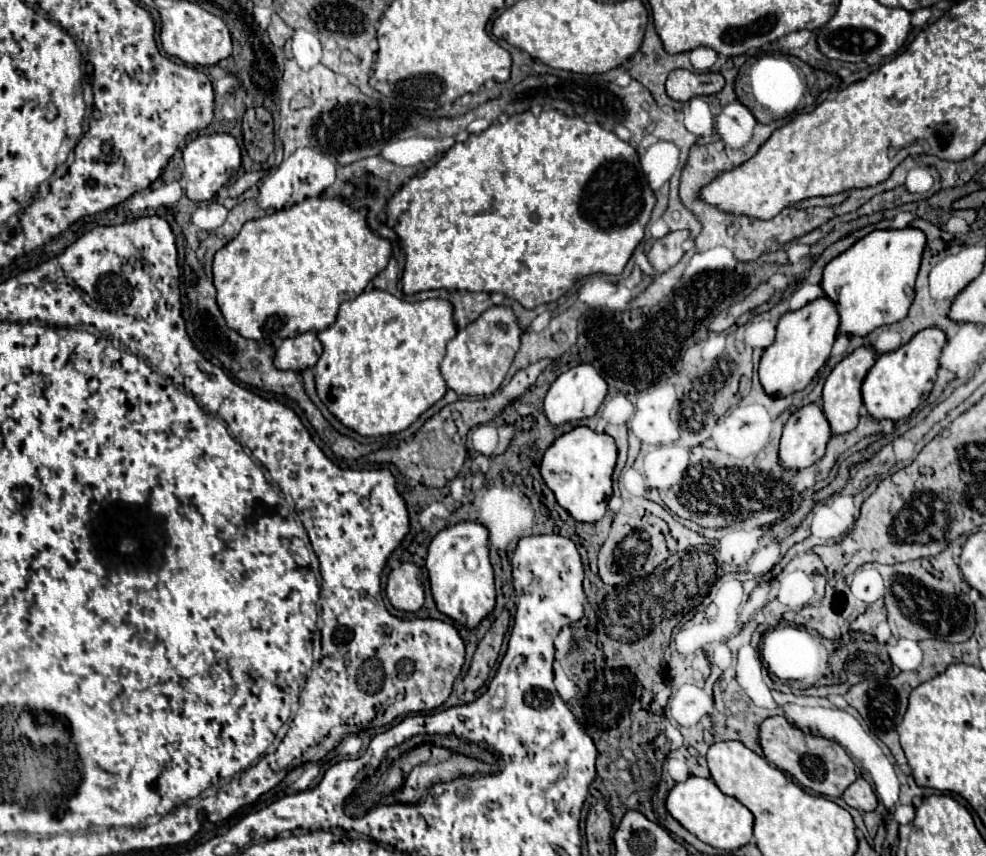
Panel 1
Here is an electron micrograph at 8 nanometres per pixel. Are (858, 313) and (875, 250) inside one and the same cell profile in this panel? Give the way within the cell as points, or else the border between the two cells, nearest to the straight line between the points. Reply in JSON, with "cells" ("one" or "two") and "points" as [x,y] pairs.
{"cells":"one","points":[[875,282]]}

